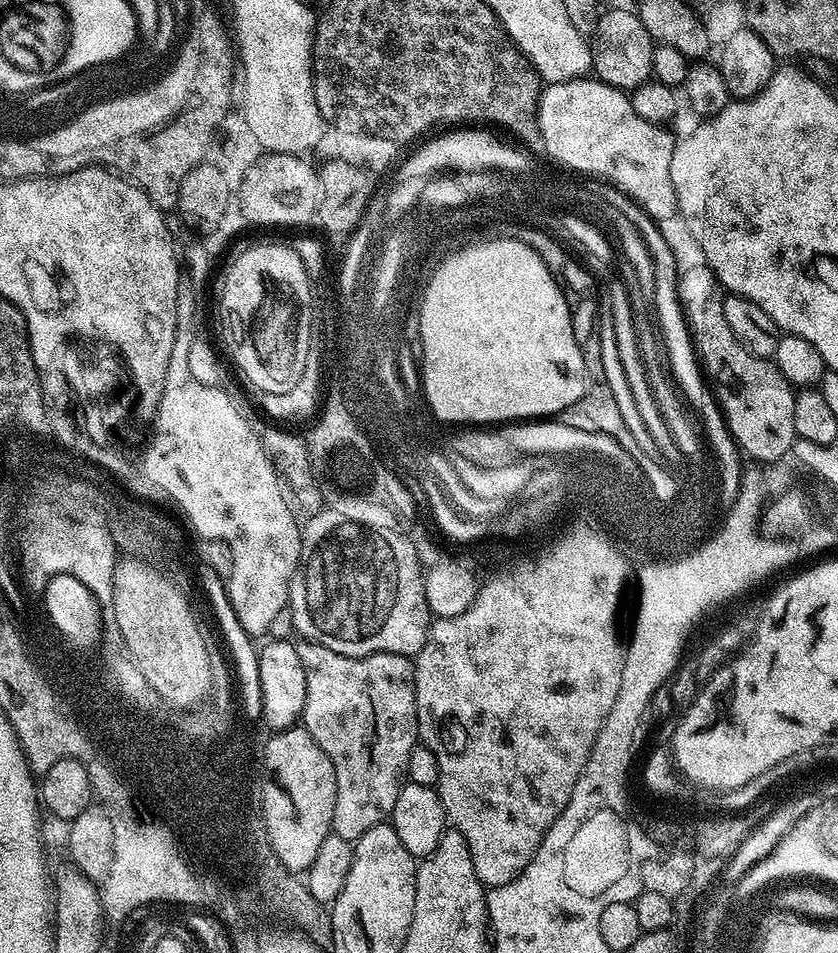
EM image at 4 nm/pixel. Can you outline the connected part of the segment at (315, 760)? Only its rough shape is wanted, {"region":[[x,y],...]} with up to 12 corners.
{"region":[[302,726],[271,739],[269,845],[307,873],[333,835],[334,766]]}

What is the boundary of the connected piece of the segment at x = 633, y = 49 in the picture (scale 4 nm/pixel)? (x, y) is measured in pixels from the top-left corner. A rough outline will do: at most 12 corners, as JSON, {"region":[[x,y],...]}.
{"region":[[628,8],[601,11],[595,79],[621,90],[652,76],[652,35]]}

